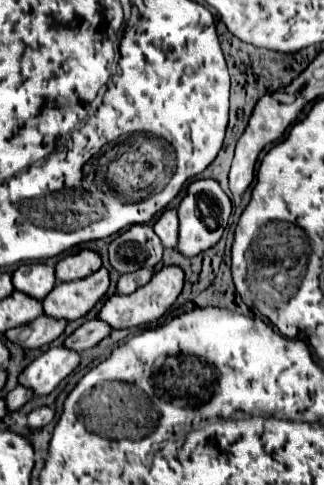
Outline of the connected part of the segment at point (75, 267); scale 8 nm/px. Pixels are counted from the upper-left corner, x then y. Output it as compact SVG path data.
M82 250L78 254L70 254L70 256L62 258L56 264L54 274L62 282L70 282L70 280L80 280L80 278L86 278L86 276L94 274L100 266L102 266L102 260L96 252Z

